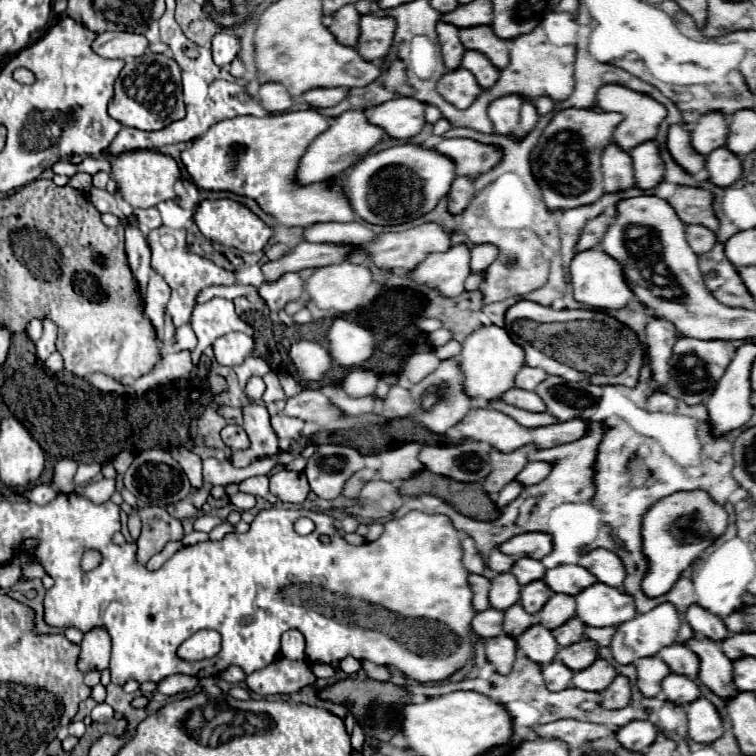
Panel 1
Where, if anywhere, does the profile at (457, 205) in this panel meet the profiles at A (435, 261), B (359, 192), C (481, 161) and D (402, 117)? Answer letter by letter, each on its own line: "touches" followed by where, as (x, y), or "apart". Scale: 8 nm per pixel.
A: apart
B: touches (449, 187)
C: touches (463, 177)
D: apart

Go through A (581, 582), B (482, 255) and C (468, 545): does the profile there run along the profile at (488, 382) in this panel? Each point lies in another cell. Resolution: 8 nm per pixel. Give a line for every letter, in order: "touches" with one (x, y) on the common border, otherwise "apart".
A: apart
B: apart
C: apart

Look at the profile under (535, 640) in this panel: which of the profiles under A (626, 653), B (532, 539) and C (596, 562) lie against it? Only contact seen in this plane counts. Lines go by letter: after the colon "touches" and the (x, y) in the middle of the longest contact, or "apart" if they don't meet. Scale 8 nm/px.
A: apart
B: apart
C: apart

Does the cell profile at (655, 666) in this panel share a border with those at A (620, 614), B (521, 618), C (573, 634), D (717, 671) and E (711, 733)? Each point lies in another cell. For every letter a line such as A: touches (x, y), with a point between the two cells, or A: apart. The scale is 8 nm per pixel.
A: apart
B: apart
C: apart
D: apart
E: apart

